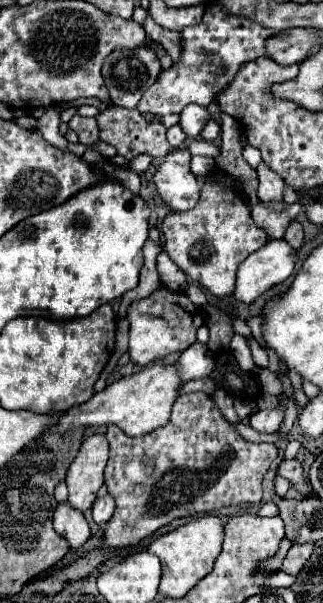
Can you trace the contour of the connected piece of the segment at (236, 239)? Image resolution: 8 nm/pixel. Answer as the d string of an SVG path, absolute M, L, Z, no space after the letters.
M206 179L202 185L200 199L194 209L184 211L184 213L170 213L162 221L162 235L164 235L164 249L170 255L170 259L194 281L202 283L210 293L216 297L226 297L232 295L236 289L236 273L238 265L256 249L260 249L268 241L268 233L258 227L252 221L250 215L250 205L246 203L244 195L240 189L232 189L232 181L228 183L218 183L212 179Z

